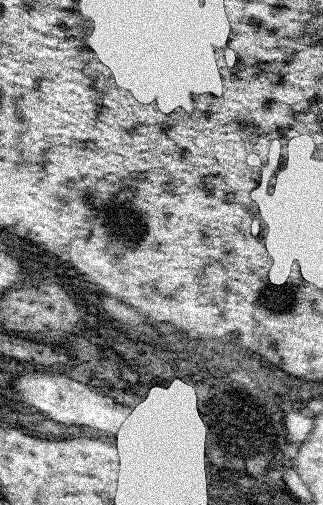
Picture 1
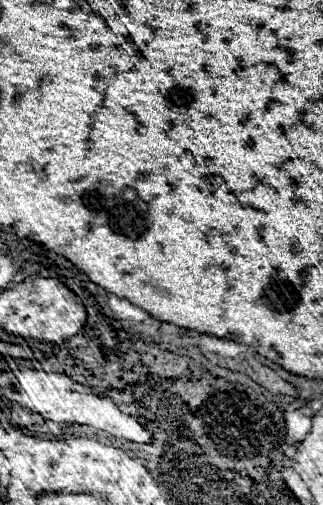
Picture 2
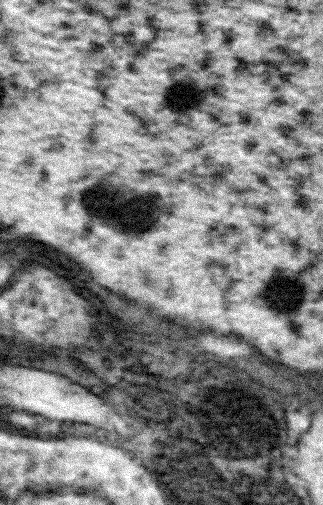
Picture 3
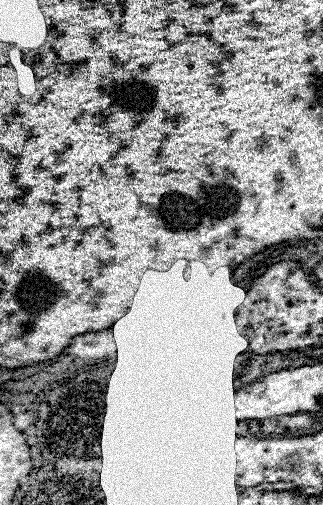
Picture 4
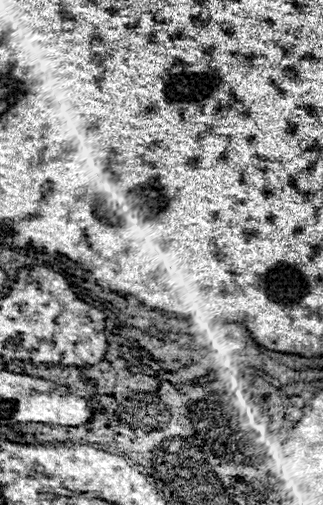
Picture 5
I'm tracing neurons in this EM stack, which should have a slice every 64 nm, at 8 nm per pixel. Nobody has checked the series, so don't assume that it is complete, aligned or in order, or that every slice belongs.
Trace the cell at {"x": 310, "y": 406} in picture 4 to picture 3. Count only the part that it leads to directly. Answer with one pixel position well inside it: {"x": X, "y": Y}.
{"x": 35, "y": 390}

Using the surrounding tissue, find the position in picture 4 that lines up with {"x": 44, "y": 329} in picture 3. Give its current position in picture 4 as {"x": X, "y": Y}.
{"x": 278, "y": 329}

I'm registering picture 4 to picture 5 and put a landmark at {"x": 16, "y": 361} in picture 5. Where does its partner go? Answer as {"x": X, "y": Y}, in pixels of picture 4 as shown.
{"x": 310, "y": 354}

